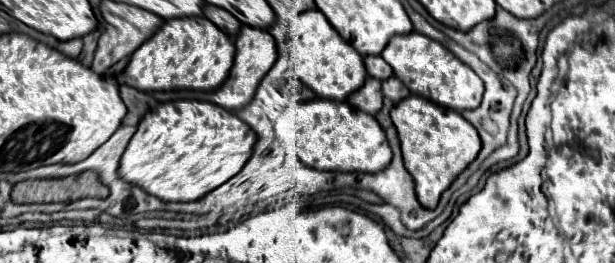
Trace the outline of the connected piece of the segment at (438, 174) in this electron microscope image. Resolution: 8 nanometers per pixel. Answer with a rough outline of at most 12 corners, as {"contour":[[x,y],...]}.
{"contour":[[414,94],[392,110],[418,202],[442,192],[482,140],[460,112]]}

